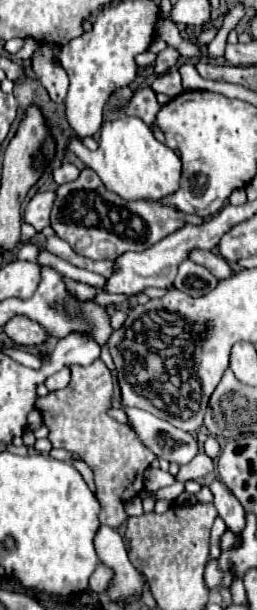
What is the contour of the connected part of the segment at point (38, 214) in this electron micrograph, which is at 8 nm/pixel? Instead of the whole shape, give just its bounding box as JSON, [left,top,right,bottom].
[23,192,55,230]

